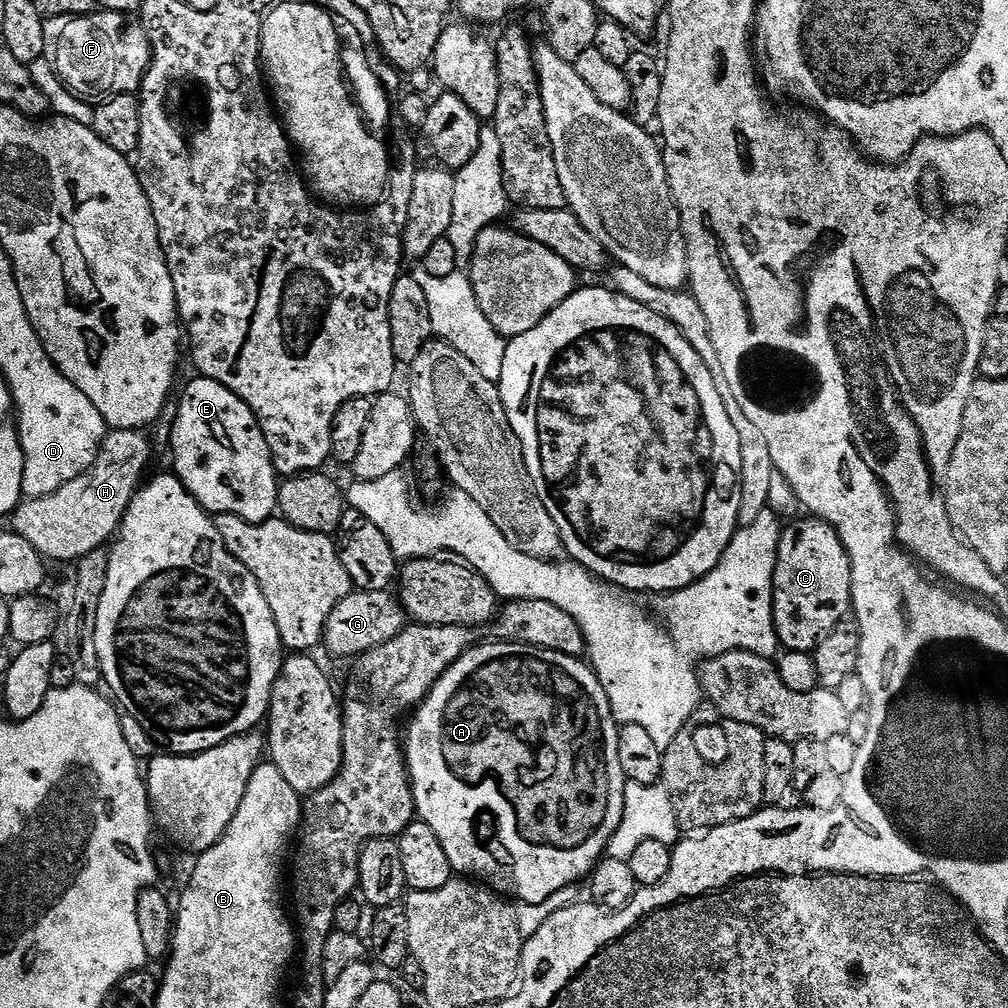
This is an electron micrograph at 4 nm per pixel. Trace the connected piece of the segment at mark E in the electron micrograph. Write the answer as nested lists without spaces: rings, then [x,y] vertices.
[[[195,378],[178,396],[178,418],[172,427],[170,453],[174,474],[186,486],[186,490],[209,514],[234,514],[251,524],[261,524],[273,519],[277,511],[276,499],[280,493],[278,473],[268,449],[266,438],[262,434],[256,415],[226,386],[213,380]]]

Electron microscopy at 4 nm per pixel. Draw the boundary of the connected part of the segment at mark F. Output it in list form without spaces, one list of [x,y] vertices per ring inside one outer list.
[[[97,10],[88,16],[59,16],[45,19],[43,59],[50,62],[57,78],[70,91],[89,102],[96,102],[109,94],[123,96],[139,93],[140,83],[144,80],[148,64],[152,61],[152,47],[139,19],[123,12]]]

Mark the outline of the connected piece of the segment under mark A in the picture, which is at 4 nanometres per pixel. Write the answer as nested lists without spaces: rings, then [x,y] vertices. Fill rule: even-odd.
[[[477,643],[475,646],[469,648],[468,651],[462,654],[462,658],[458,658],[458,662],[454,662],[454,666],[450,666],[450,670],[446,670],[446,674],[442,674],[442,678],[438,678],[436,685],[428,691],[427,698],[415,709],[414,715],[416,717],[409,722],[408,732],[406,728],[406,731],[403,733],[404,758],[408,766],[408,778],[412,782],[412,797],[416,803],[416,816],[419,817],[423,824],[430,826],[430,830],[434,830],[434,834],[438,834],[438,842],[442,842],[442,850],[446,850],[446,858],[450,858],[450,866],[453,873],[459,874],[464,878],[471,878],[473,881],[487,886],[491,891],[499,894],[501,897],[511,898],[513,901],[521,904],[546,902],[546,898],[550,898],[550,894],[558,894],[558,890],[579,885],[579,880],[583,876],[585,879],[591,873],[601,857],[605,855],[610,838],[616,833],[618,826],[622,822],[622,814],[624,813],[624,786],[626,781],[622,774],[622,766],[618,762],[618,738],[620,737],[618,725],[615,718],[612,717],[610,702],[606,698],[606,690],[600,685],[600,680],[597,678],[596,673],[592,671],[591,667],[583,659],[575,656],[567,656],[566,654],[558,654],[554,650],[535,648],[529,644],[487,643]]]

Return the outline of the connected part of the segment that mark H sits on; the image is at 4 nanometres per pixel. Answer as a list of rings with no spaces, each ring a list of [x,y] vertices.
[[[109,431],[100,444],[96,461],[82,475],[50,494],[25,499],[11,517],[11,527],[48,562],[77,562],[91,551],[103,549],[115,537],[128,513],[152,453],[153,444],[143,431]]]

